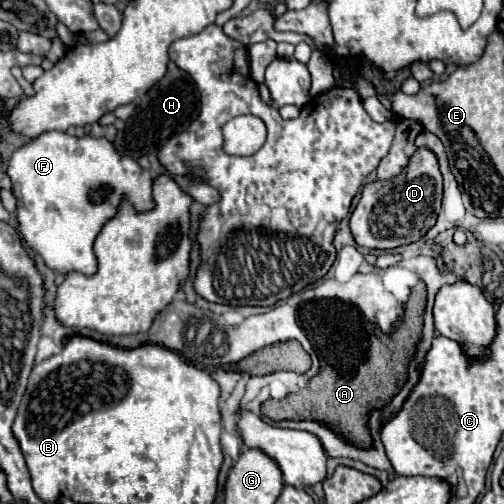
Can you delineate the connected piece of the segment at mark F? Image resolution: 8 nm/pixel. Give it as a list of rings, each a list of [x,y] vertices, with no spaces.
[[[44,132],[44,134],[40,134],[38,138],[30,140],[28,144],[20,146],[20,148],[12,154],[12,158],[10,158],[10,162],[8,162],[8,176],[10,176],[10,180],[12,180],[12,192],[14,192],[16,202],[18,202],[18,204],[16,204],[16,214],[18,214],[18,224],[20,224],[20,232],[22,232],[24,240],[28,242],[30,248],[34,248],[34,250],[44,258],[44,262],[46,262],[48,268],[52,268],[52,270],[56,270],[56,272],[62,272],[62,274],[68,274],[68,272],[72,272],[72,270],[78,270],[78,272],[84,272],[84,274],[94,274],[94,272],[96,272],[96,254],[94,254],[94,250],[92,250],[94,238],[96,238],[96,234],[100,232],[100,228],[104,226],[104,222],[110,220],[110,218],[116,214],[116,206],[118,206],[118,202],[120,202],[122,196],[128,196],[128,200],[132,200],[132,204],[134,204],[134,208],[136,208],[138,212],[144,212],[144,210],[152,208],[152,176],[150,176],[150,172],[144,170],[134,158],[120,154],[120,152],[114,148],[114,144],[112,144],[110,140],[106,140],[106,138],[94,138],[94,136],[76,138],[76,136],[68,136],[66,132]]]

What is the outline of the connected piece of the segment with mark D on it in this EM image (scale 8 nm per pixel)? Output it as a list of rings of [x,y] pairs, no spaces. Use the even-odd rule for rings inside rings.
[[[418,148],[416,154],[410,158],[408,166],[396,178],[376,180],[364,186],[362,198],[350,218],[352,236],[356,244],[366,246],[366,248],[396,248],[402,244],[416,242],[434,226],[438,210],[440,210],[440,202],[442,202],[442,174],[438,168],[438,158],[428,148]]]

